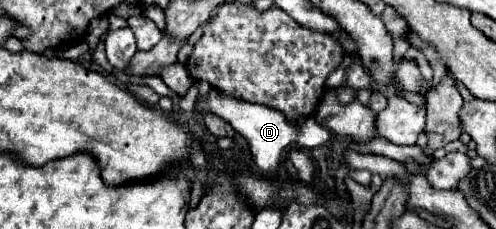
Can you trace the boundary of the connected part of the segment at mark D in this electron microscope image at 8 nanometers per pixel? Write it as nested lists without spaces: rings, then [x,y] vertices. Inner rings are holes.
[[[214,88],[206,96],[196,98],[194,110],[200,112],[200,114],[214,114],[218,118],[224,118],[240,136],[244,136],[248,140],[248,146],[252,148],[250,152],[252,152],[254,164],[266,176],[274,176],[278,172],[280,158],[282,158],[286,146],[296,142],[302,148],[316,148],[316,146],[322,146],[326,142],[332,142],[334,136],[336,136],[336,134],[332,134],[332,130],[318,124],[314,116],[304,118],[304,122],[290,122],[280,110],[274,110],[274,108],[262,106],[262,104],[242,102],[242,100],[230,98],[230,96],[218,92]]]

